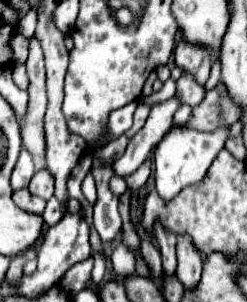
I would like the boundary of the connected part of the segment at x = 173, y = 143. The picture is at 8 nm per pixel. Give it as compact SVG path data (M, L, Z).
M181 125L172 126L172 130L162 138L162 142L156 146L154 164L156 164L156 190L162 196L162 200L172 200L182 188L198 184L204 180L212 160L216 154L226 146L226 140L230 138L230 128L218 128L214 132L198 132Z

